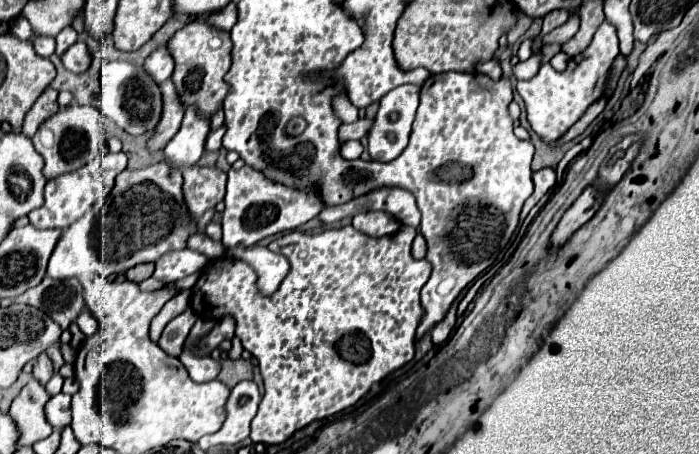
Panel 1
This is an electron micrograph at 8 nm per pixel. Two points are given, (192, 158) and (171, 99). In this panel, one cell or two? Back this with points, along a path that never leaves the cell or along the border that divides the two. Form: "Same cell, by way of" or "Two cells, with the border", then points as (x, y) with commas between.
Two cells, with the border (162, 152), (166, 144), (172, 140), (180, 129), (186, 108)

